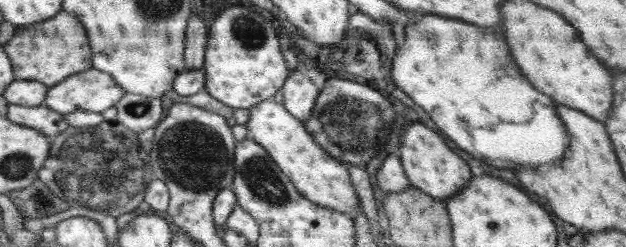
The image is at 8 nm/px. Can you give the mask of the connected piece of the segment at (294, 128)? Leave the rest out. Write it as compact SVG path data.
M274 98L262 101L249 109L250 117L245 126L250 132L250 138L268 151L280 170L284 171L287 178L298 188L300 195L316 204L342 212L353 219L353 214L358 214L359 211L356 209L358 198L350 184L346 163L342 164L342 161L334 160L334 157L329 155L323 147L318 146L312 140L312 134L304 130L302 121L296 120L287 107L274 101Z

